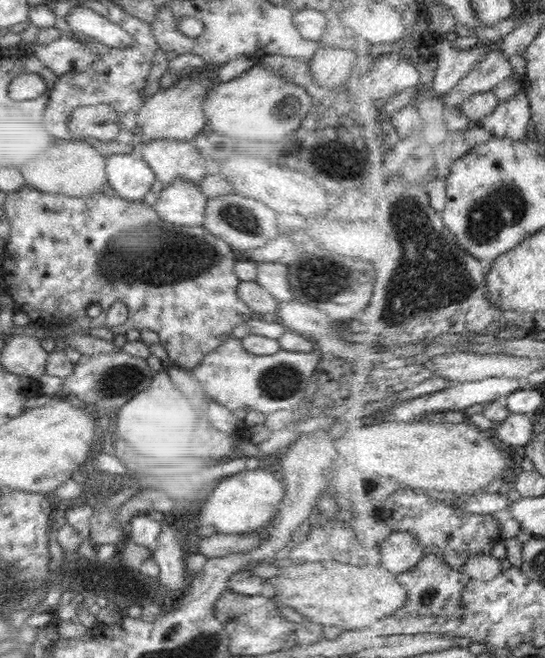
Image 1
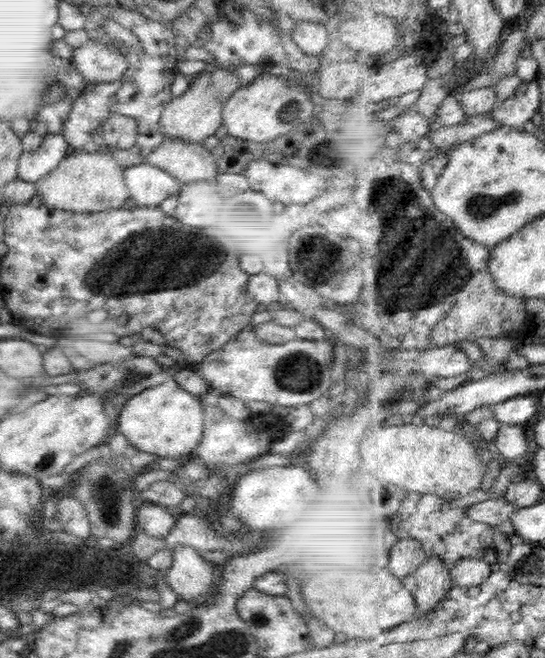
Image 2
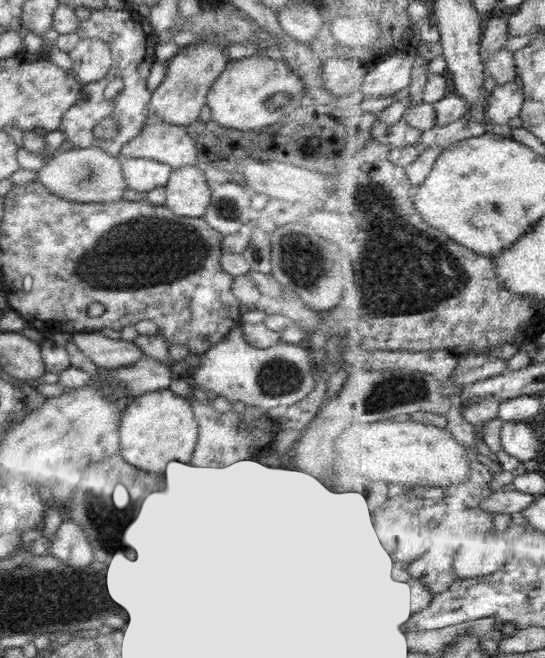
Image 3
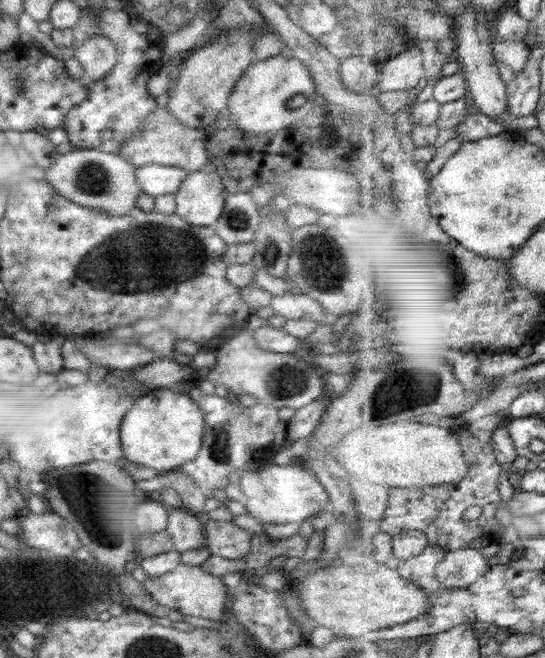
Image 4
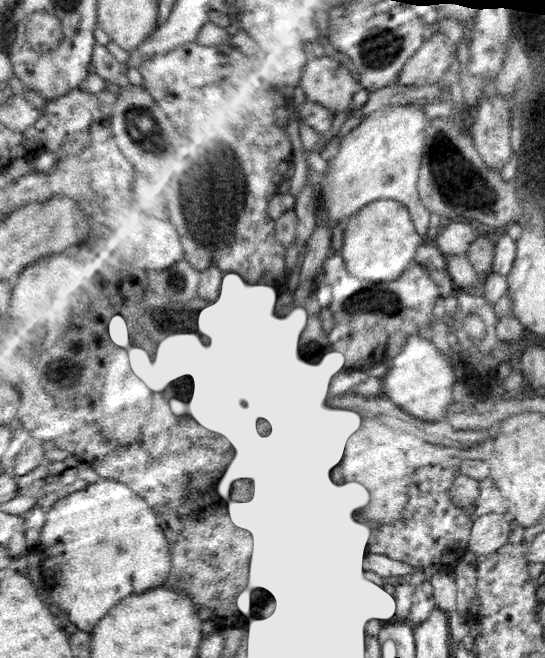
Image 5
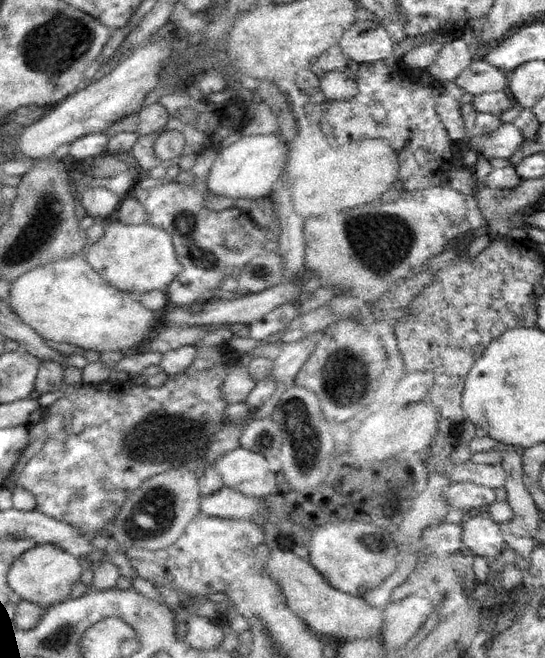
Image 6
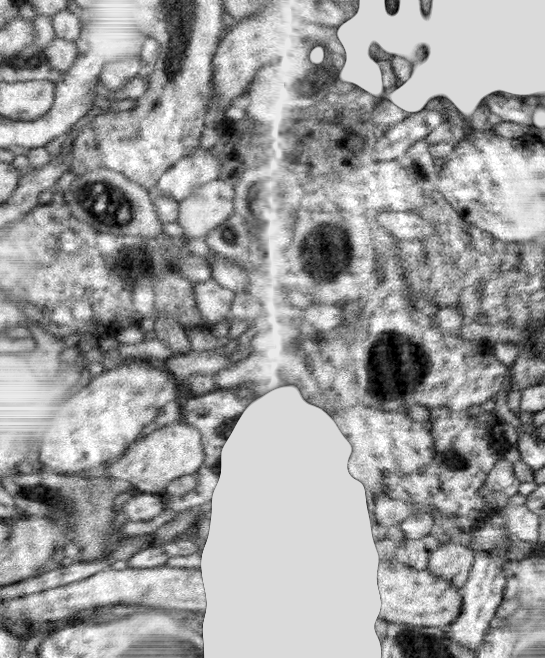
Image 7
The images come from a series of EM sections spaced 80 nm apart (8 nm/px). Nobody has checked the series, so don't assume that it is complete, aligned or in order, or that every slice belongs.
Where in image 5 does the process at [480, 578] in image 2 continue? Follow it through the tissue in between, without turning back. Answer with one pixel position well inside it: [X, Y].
[489, 533]

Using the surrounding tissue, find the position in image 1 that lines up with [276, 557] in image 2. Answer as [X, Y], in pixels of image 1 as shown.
[254, 556]

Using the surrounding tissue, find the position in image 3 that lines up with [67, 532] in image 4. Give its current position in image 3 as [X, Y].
[75, 541]

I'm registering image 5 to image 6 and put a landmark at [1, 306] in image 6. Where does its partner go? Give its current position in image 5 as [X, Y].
[401, 104]

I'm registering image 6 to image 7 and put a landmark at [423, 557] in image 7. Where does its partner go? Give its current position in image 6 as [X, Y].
[339, 60]

